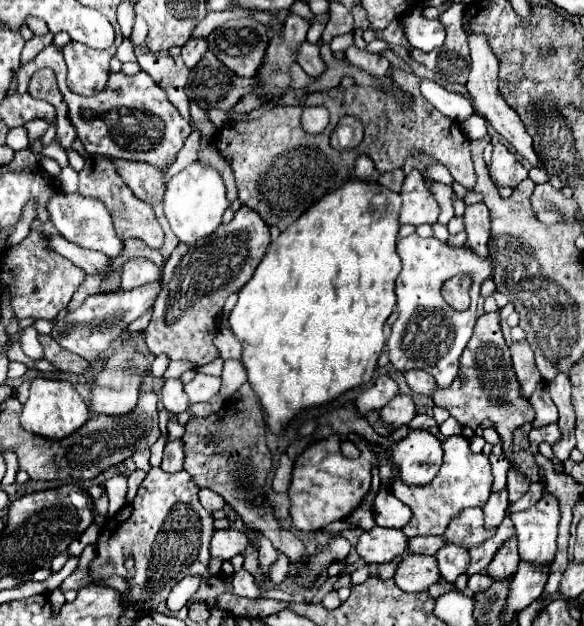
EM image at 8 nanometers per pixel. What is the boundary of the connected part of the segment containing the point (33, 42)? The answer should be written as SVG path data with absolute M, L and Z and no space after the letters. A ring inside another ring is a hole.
M45 34L45 36L33 36L29 42L25 42L25 48L21 52L21 64L33 60L43 48L47 48L53 42L53 34Z

